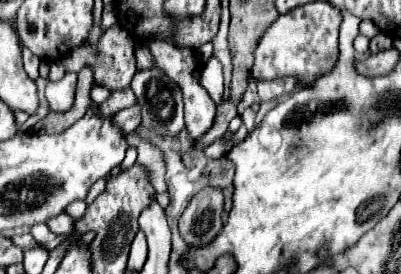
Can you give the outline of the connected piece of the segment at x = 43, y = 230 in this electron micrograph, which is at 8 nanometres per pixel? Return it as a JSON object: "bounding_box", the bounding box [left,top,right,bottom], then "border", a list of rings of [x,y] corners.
{"bounding_box":[32,224,66,250],"border":[[[36,224],[36,226],[32,226],[32,236],[36,238],[36,242],[40,242],[40,244],[44,244],[48,250],[50,248],[54,248],[54,246],[58,246],[66,236],[56,236],[46,224]]]}

